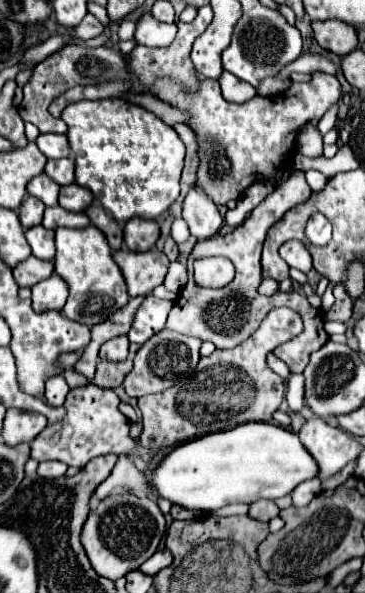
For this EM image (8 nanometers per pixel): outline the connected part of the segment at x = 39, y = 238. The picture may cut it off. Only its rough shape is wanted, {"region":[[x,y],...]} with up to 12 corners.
{"region":[[44,226],[26,230],[32,254],[54,258],[54,232]]}

